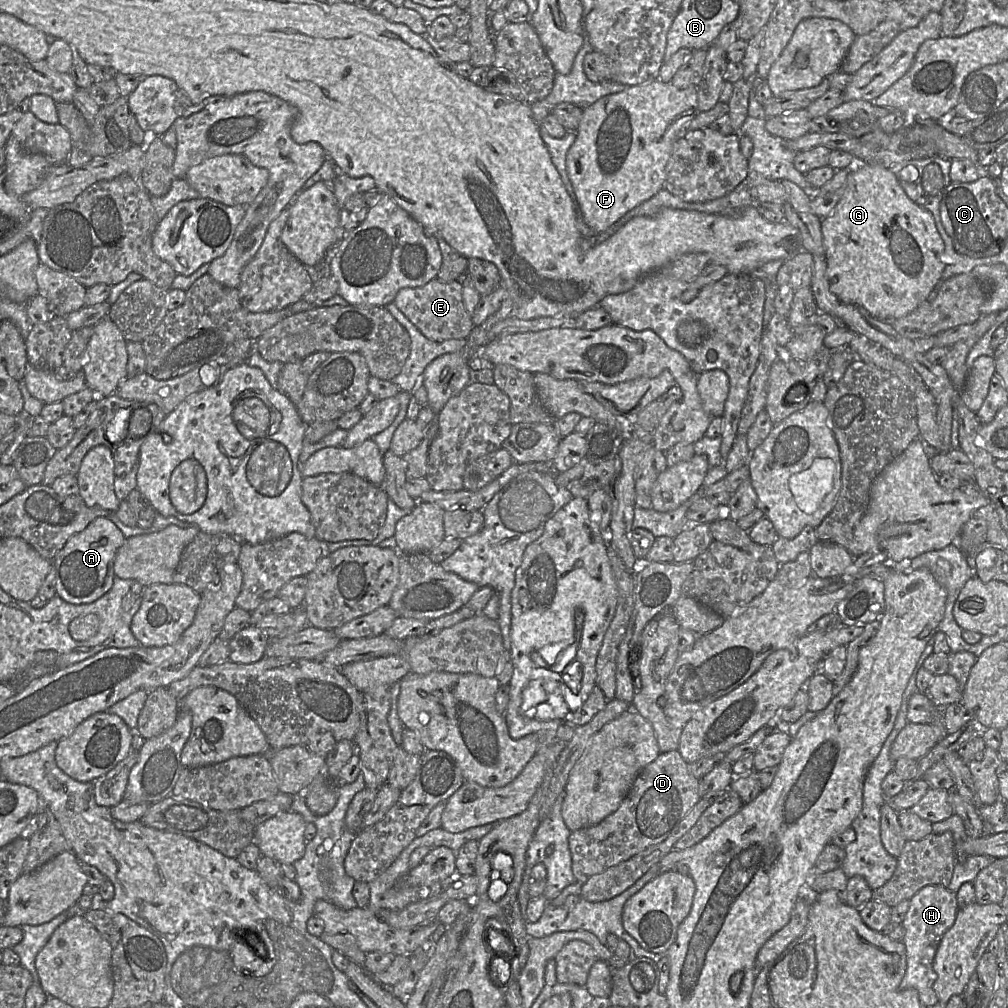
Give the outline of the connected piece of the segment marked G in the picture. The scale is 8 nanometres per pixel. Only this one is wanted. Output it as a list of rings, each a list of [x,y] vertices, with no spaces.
[[[856,163],[853,168],[849,169],[844,194],[832,213],[821,220],[821,230],[825,247],[827,276],[831,292],[837,296],[840,302],[860,305],[873,317],[882,321],[893,321],[914,311],[922,302],[928,299],[928,296],[941,278],[945,268],[944,263],[942,263],[942,254],[945,249],[945,244],[937,230],[933,215],[908,197],[900,185],[897,176],[890,168],[878,164]]]

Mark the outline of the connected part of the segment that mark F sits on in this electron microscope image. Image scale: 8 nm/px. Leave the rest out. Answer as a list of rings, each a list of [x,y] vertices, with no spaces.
[[[656,79],[641,85],[628,87],[624,91],[616,94],[607,95],[595,103],[583,108],[582,118],[576,131],[576,140],[566,155],[566,167],[583,220],[589,228],[598,234],[606,232],[628,212],[645,201],[648,201],[659,191],[664,189],[666,166],[671,157],[674,143],[677,138],[682,135],[686,125],[699,113],[697,109],[697,92],[698,89],[696,86],[690,86],[686,89],[680,90],[673,86],[672,83],[663,83],[659,79]]]

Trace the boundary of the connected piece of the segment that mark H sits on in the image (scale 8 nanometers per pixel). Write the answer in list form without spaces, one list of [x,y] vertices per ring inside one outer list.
[[[927,885],[914,894],[909,899],[909,903],[909,909],[901,922],[905,929],[902,942],[906,948],[907,966],[900,988],[915,988],[920,1002],[926,1007],[932,1007],[939,1002],[933,989],[937,979],[937,974],[933,970],[933,961],[943,935],[955,922],[959,910],[956,893],[940,885]]]

